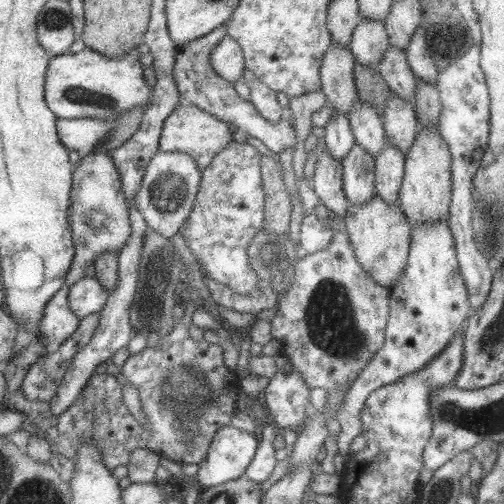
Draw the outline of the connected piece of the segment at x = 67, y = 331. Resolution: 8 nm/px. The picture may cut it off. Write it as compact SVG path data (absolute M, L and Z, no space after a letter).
M66 285L58 295L52 298L40 328L38 341L53 349L64 346L80 324L80 318L72 312L71 292L72 287Z

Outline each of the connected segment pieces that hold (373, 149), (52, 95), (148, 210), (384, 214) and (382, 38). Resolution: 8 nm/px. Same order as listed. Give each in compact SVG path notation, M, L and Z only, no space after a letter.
M359 98L354 103L348 119L355 143L376 160L376 156L380 155L387 141L382 116L378 115L372 103Z
M85 48L82 52L68 52L53 58L48 70L47 99L52 110L62 118L94 118L116 120L137 106L148 104L152 87L144 78L144 67L134 50L117 58L107 58L100 52Z
M158 151L150 160L134 196L134 205L142 213L149 228L160 232L164 238L171 239L181 230L182 224L192 212L202 180L201 170L196 159L183 152Z
M376 194L370 201L350 205L346 211L346 230L356 259L362 269L382 287L392 288L406 268L413 227L398 205L388 205Z
M361 19L350 40L349 50L358 64L376 69L390 46L385 24Z

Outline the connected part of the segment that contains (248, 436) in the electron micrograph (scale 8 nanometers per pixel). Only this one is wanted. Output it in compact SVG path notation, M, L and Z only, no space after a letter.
M231 424L223 425L210 443L206 462L202 462L196 481L210 488L241 478L252 463L258 444L254 433Z

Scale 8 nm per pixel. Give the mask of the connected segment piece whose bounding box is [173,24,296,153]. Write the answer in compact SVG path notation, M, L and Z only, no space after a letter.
M225 24L216 28L206 36L192 40L192 43L177 48L176 63L173 74L176 86L180 92L182 101L197 106L198 109L222 120L245 129L248 135L261 140L263 144L274 153L284 152L288 148L296 149L296 132L289 119L282 119L277 124L271 124L265 120L255 106L248 100L240 98L235 86L216 74L210 63L210 54L213 48L226 37Z

